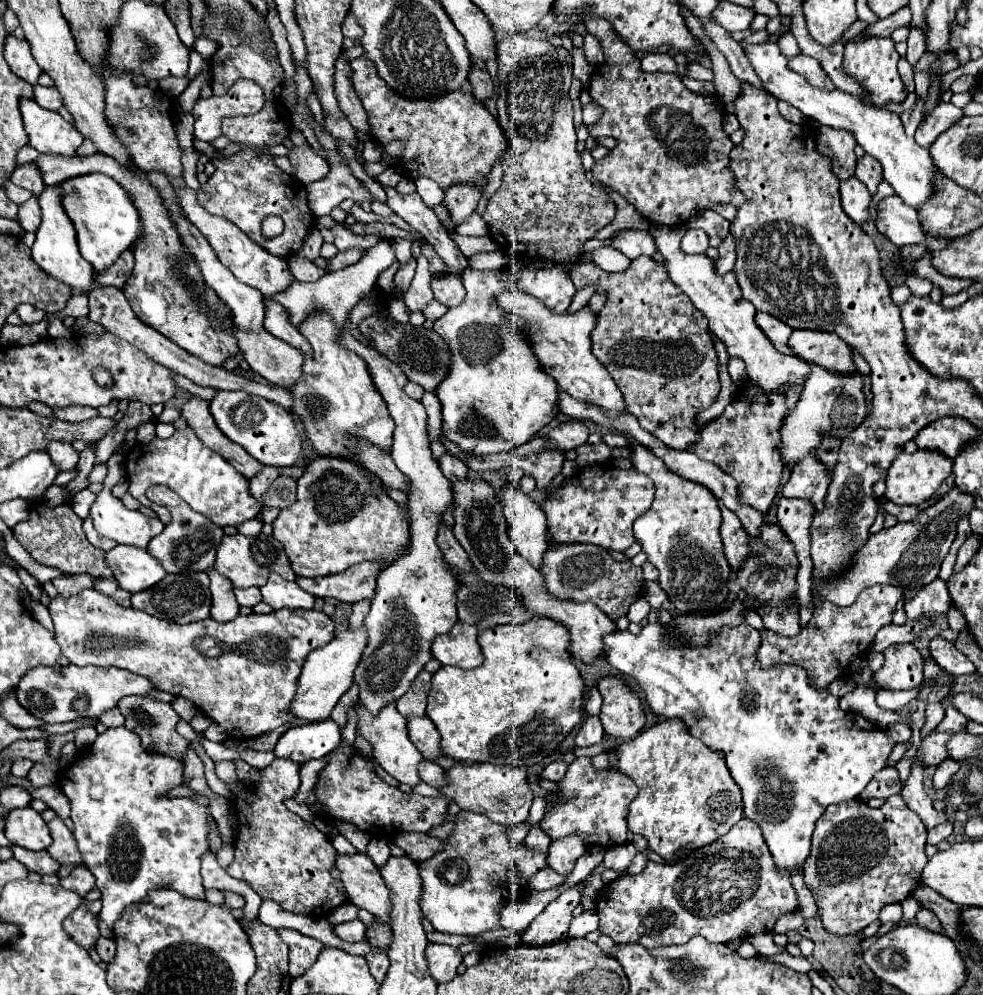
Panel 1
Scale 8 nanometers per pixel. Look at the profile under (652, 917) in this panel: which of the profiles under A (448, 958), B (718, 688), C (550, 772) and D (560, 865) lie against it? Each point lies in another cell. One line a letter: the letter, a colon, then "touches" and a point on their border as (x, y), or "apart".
A: apart
B: touches (766, 845)
C: apart
D: apart

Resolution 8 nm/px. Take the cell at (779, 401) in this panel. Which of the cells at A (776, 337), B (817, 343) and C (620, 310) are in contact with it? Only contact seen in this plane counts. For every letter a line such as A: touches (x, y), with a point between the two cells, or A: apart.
A: apart
B: apart
C: touches (696, 440)

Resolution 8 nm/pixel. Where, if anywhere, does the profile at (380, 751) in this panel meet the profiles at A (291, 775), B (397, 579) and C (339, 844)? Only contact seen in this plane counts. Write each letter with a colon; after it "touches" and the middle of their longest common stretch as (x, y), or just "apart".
A: apart
B: touches (377, 713)
C: apart

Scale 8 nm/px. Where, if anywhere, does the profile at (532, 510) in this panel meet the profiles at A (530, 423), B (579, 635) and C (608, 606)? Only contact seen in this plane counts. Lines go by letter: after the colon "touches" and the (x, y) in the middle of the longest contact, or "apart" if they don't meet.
A: apart
B: touches (512, 540)
C: touches (543, 557)

